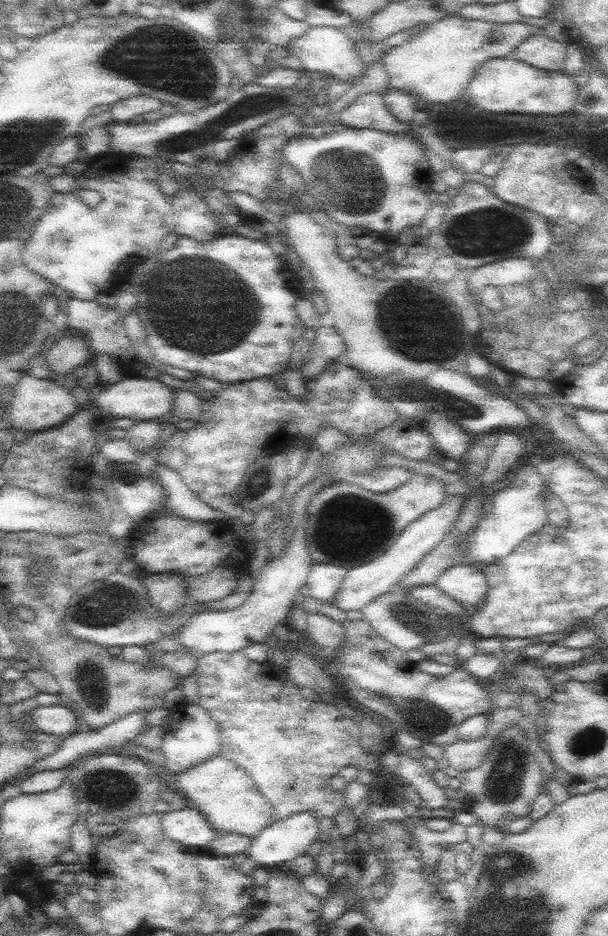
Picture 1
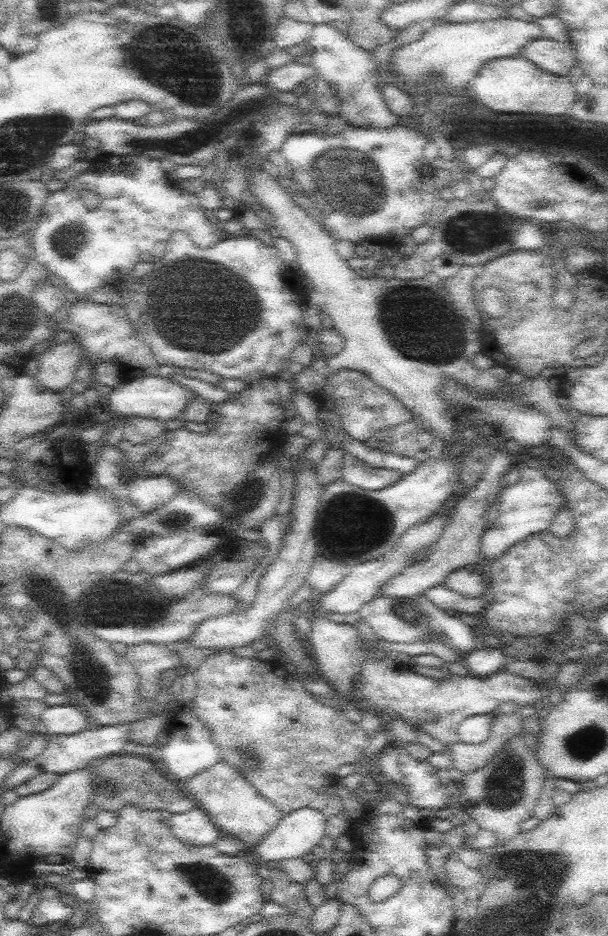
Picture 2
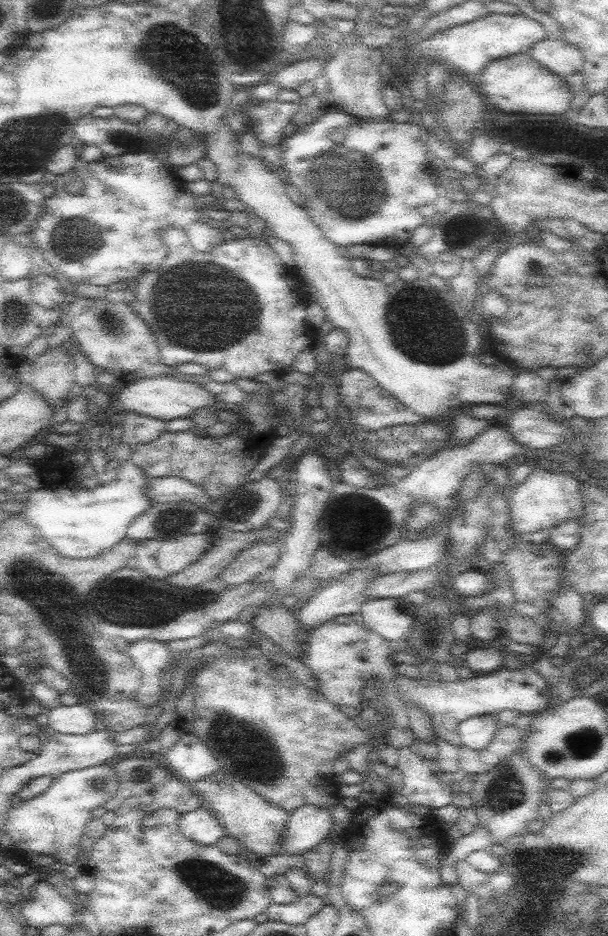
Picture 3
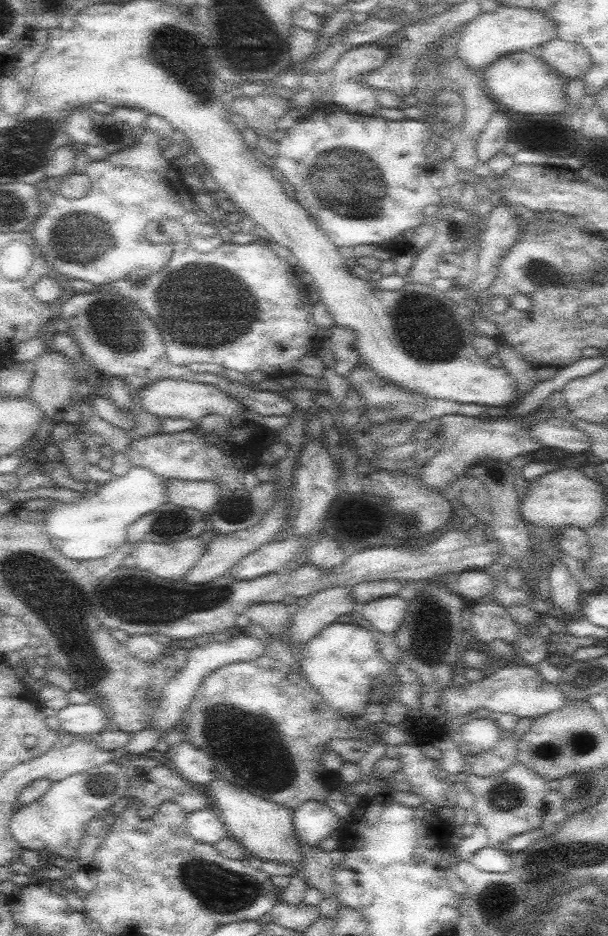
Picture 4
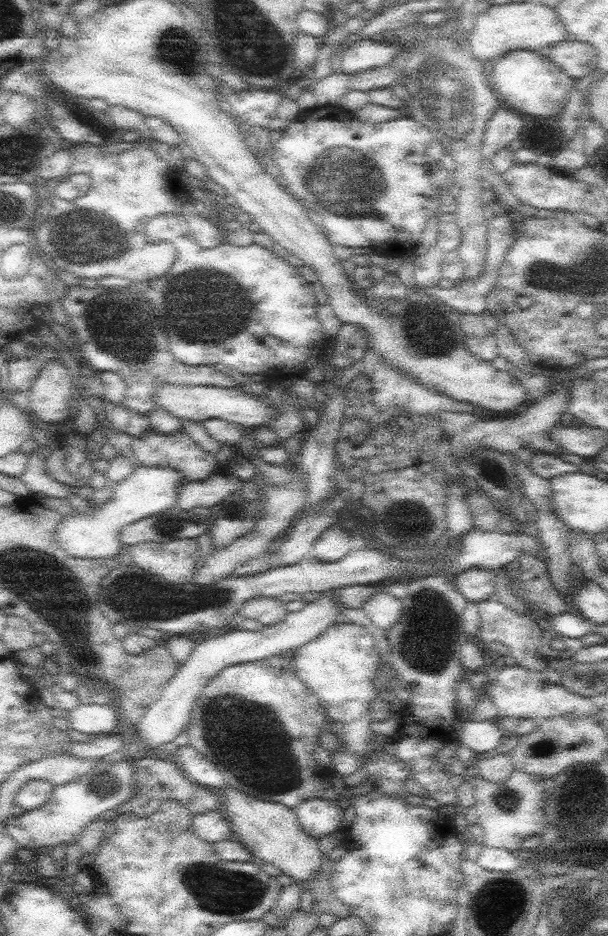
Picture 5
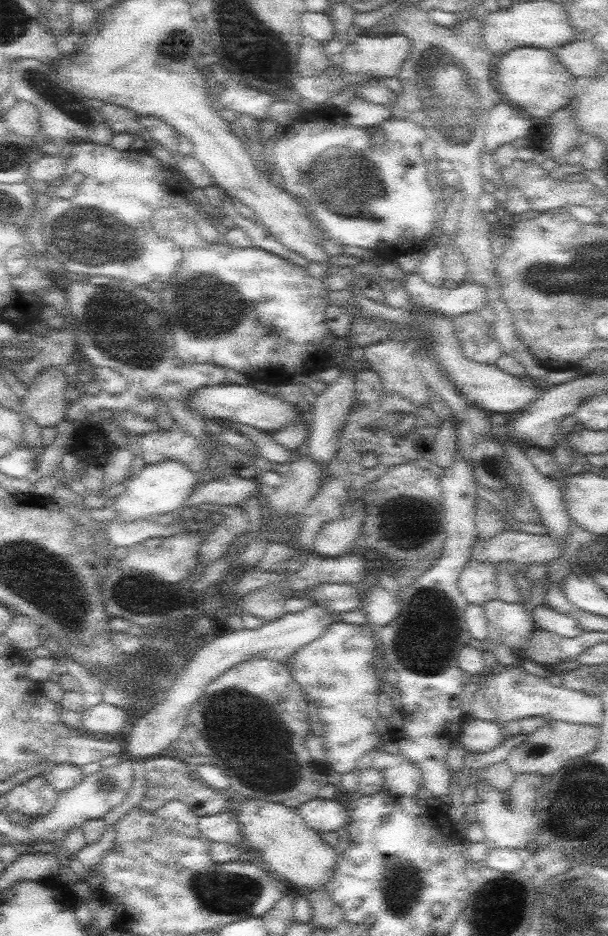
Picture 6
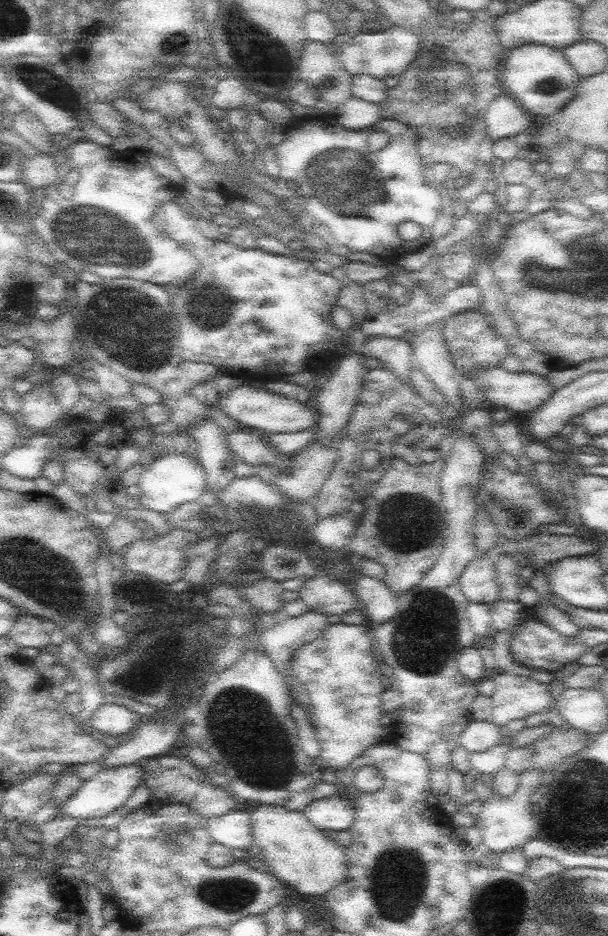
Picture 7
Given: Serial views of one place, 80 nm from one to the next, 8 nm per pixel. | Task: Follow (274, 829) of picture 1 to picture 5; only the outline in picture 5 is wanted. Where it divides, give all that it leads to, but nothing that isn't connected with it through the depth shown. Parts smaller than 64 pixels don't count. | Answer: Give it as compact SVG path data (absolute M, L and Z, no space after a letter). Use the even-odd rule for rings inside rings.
M312 798L294 810L302 830L308 832L316 840L320 840L344 827L342 826L343 810L330 800Z

